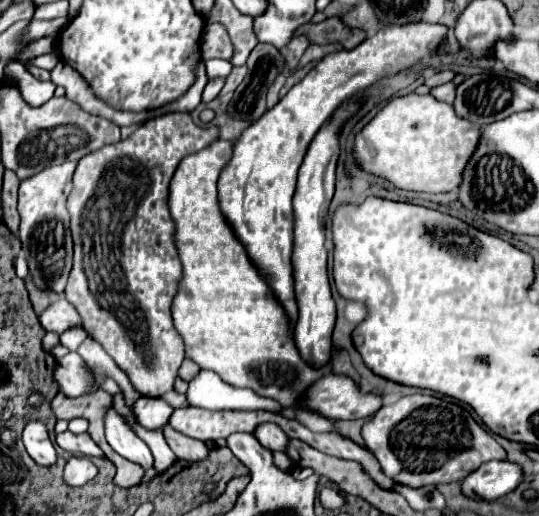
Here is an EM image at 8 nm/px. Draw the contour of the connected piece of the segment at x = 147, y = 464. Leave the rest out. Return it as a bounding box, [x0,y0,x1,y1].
[106,409,154,469]

